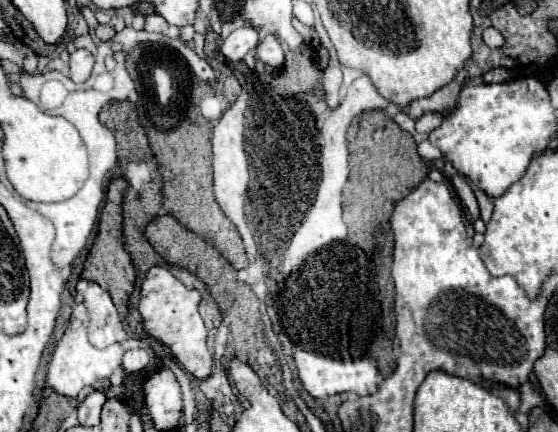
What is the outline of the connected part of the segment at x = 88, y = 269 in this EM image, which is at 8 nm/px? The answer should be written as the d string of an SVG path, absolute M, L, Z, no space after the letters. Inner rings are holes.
M115 178L111 180L109 188L107 188L107 198L105 198L105 206L101 210L101 218L99 218L99 232L97 238L89 250L89 256L85 260L85 268L83 268L83 278L97 282L101 288L107 288L113 304L117 306L121 318L127 318L127 302L129 302L129 294L133 292L135 286L135 268L131 264L129 254L123 248L123 234L121 234L121 200L123 200L123 192L127 188L127 180L125 178Z

